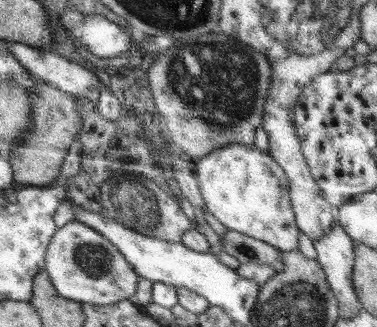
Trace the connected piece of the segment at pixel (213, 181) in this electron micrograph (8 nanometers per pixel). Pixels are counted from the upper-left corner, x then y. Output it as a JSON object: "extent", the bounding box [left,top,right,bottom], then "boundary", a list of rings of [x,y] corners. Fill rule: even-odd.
{"extent":[194,145,299,252],"boundary":[[[228,145],[196,160],[194,171],[207,210],[220,224],[284,252],[299,250],[299,228],[290,202],[289,180],[268,152],[254,146]]]}

